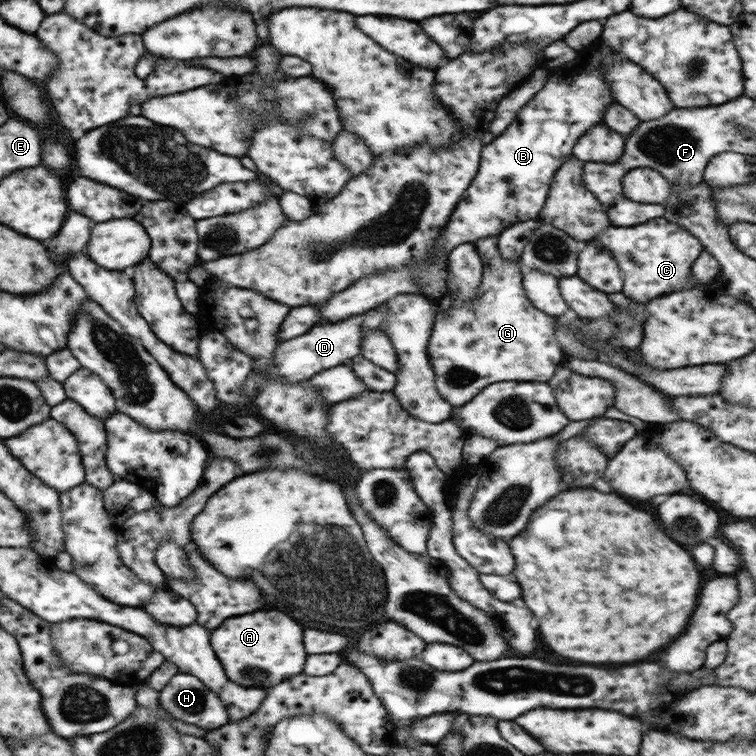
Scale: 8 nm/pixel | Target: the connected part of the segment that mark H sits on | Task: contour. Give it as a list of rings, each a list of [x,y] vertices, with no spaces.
[[[176,673],[168,682],[168,686],[159,692],[159,697],[160,707],[174,719],[182,720],[182,722],[195,724],[208,731],[229,723],[227,706],[216,693],[212,692],[212,689],[206,688],[197,676]]]

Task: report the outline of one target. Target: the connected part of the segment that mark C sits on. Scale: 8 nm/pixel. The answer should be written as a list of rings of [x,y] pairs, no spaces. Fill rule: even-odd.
[[[663,217],[630,228],[612,226],[604,230],[604,234],[600,234],[596,240],[608,246],[620,264],[620,270],[624,274],[622,294],[642,304],[663,295],[682,291],[690,280],[694,261],[704,251],[696,236],[692,236],[673,222],[668,223]]]

